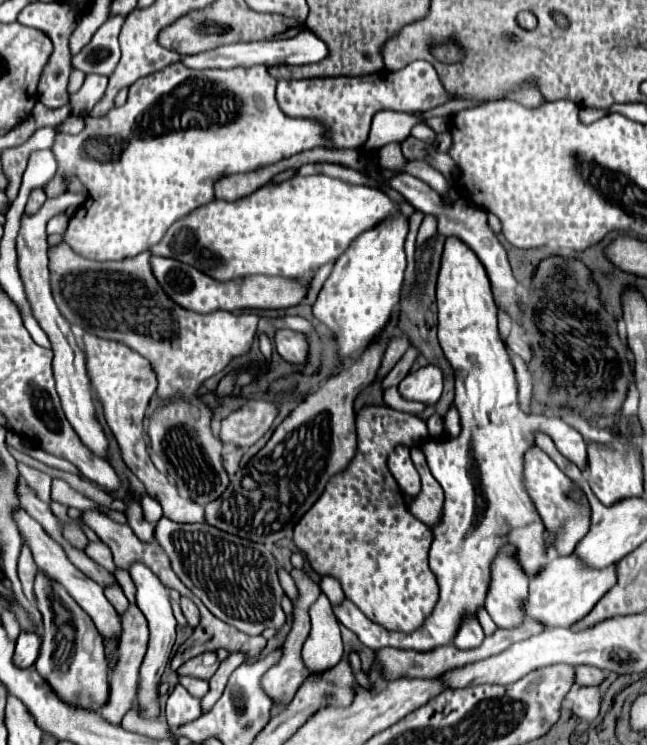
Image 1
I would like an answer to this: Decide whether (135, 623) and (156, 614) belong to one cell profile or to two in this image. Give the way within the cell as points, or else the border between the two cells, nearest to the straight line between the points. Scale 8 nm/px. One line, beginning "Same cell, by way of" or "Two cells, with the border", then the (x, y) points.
Two cells, with the border (136, 703), (139, 672), (141, 664), (147, 655), (149, 645), (149, 625), (147, 618), (145, 618), (137, 603)

